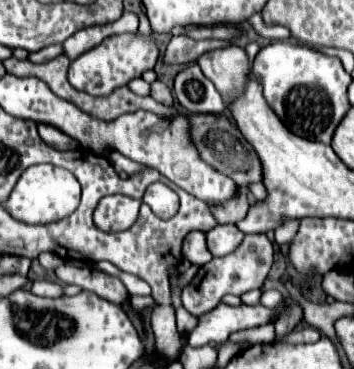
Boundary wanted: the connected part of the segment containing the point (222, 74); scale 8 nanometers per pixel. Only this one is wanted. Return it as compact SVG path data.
M225 46L207 52L197 60L197 64L201 66L203 74L215 84L227 104L233 104L239 96L243 96L249 82L251 64L247 52L241 46Z

